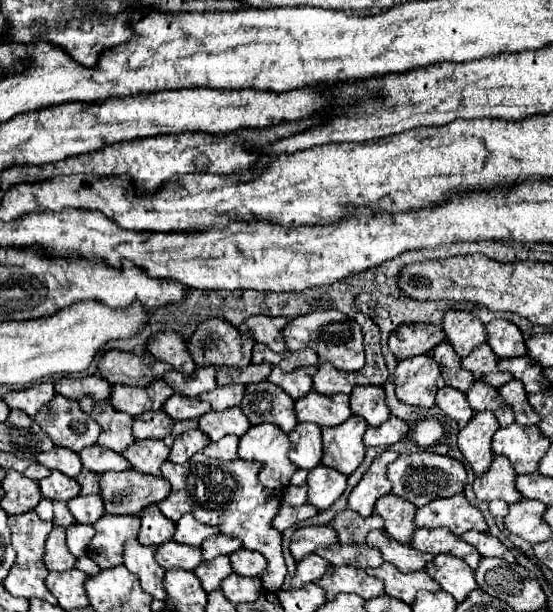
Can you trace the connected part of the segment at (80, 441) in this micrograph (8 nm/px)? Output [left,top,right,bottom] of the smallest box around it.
[34,394,100,452]

